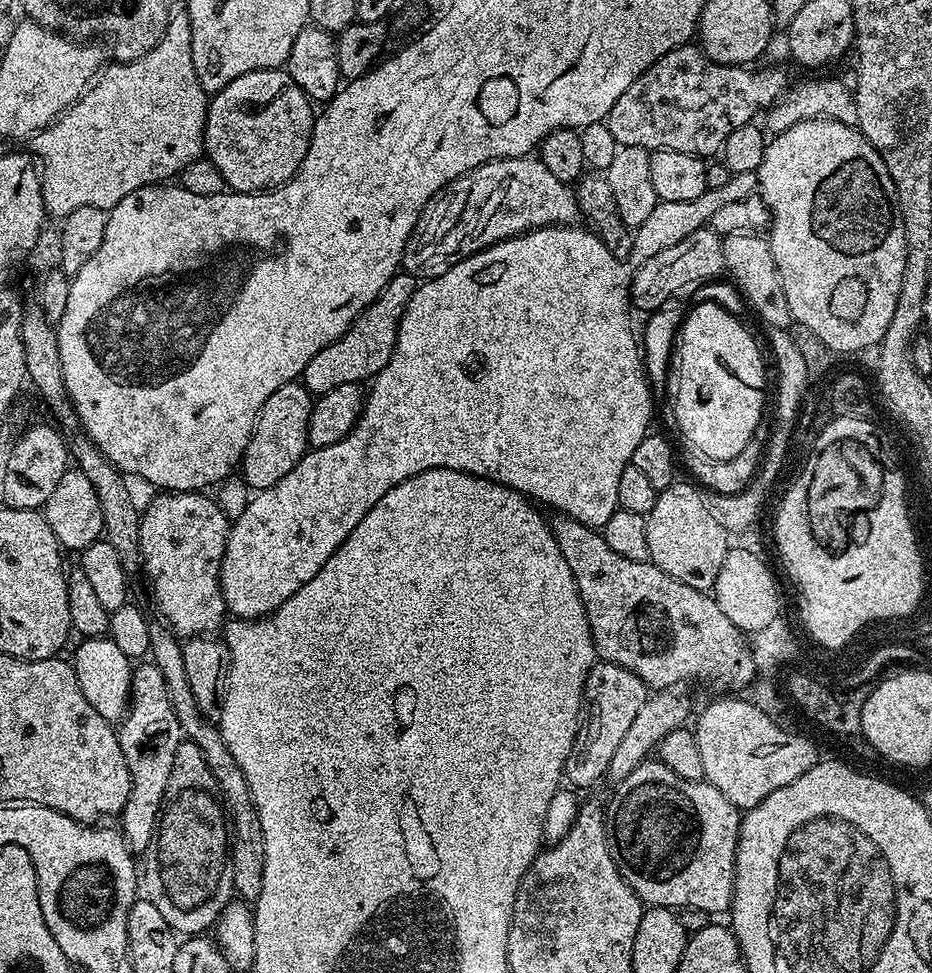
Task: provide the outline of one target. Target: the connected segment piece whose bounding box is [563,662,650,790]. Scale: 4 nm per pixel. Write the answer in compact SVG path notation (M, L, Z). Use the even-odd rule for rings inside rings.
M597 662L593 664L590 674L584 683L584 698L586 711L582 716L580 731L572 743L570 754L566 758L563 779L568 780L573 789L588 788L591 784L601 783L610 765L614 750L621 744L626 730L637 717L638 710L646 703L650 695L648 685L630 670L617 664Z

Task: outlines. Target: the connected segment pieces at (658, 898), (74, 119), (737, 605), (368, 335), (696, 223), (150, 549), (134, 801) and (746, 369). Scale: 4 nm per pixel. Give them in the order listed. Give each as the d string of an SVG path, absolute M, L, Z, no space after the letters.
M647 758L629 777L615 785L612 801L606 804L604 825L606 842L618 874L638 894L638 898L654 908L670 908L689 912L727 913L732 906L736 886L736 843L740 837L741 809L736 808L722 790L707 780L678 778L659 759Z
M177 10L168 19L168 28L164 32L164 36L148 53L137 60L109 63L103 69L99 79L89 87L88 91L67 112L63 112L49 128L42 129L41 132L37 132L32 137L30 148L33 148L31 148L31 151L42 169L40 185L42 186L42 198L44 199L45 209L51 215L53 212L57 218L68 216L74 210L78 210L78 206L98 206L105 210L111 210L118 202L122 202L122 198L126 198L126 194L134 194L134 190L145 188L151 184L168 182L173 178L179 177L180 171L186 166L190 166L190 162L201 159L204 152L204 127L208 117L208 102L210 99L209 93L206 94L204 91L206 91L205 85L200 84L198 82L198 74L194 74L190 18L187 11Z
M732 548L728 549L722 562L722 570L718 570L714 589L718 606L722 606L722 614L726 614L726 618L730 618L730 622L734 622L734 626L738 626L745 634L755 634L782 616L780 584L771 570L769 561L758 554Z
M403 270L397 271L396 275L386 282L382 294L366 306L356 315L356 321L349 326L346 334L330 346L318 350L310 362L306 362L306 370L302 377L302 383L313 397L326 394L334 390L334 386L346 386L347 384L360 384L371 381L387 364L394 354L394 346L398 338L398 326L402 322L402 314L410 302L410 298L416 292L418 281L415 276Z
M734 172L729 180L717 188L709 188L703 196L690 198L690 202L666 202L657 200L654 210L631 233L632 249L629 250L626 260L633 269L642 267L654 254L662 254L662 250L670 250L670 246L678 246L678 242L690 238L694 230L705 227L709 220L722 206L742 203L744 199L757 195L760 183L755 172Z
M161 491L140 517L142 576L148 579L152 600L169 628L180 638L221 631L226 620L220 589L220 567L228 541L230 519L217 501L203 491Z
M140 662L133 667L132 699L128 702L124 719L119 721L118 735L132 779L130 798L118 817L118 828L123 832L129 850L133 854L144 854L152 847L152 838L156 835L170 770L174 770L174 754L178 754L182 739L178 714L174 714L174 706L170 706L166 680L156 664Z
M700 304L689 311L683 320L678 337L678 358L680 354L680 373L676 376L676 401L672 412L676 415L676 424L684 435L684 444L697 448L707 460L725 460L734 458L744 449L746 443L761 427L762 415L758 412L758 386L762 382L765 367L756 360L756 351L752 348L754 338L726 309L718 304Z

